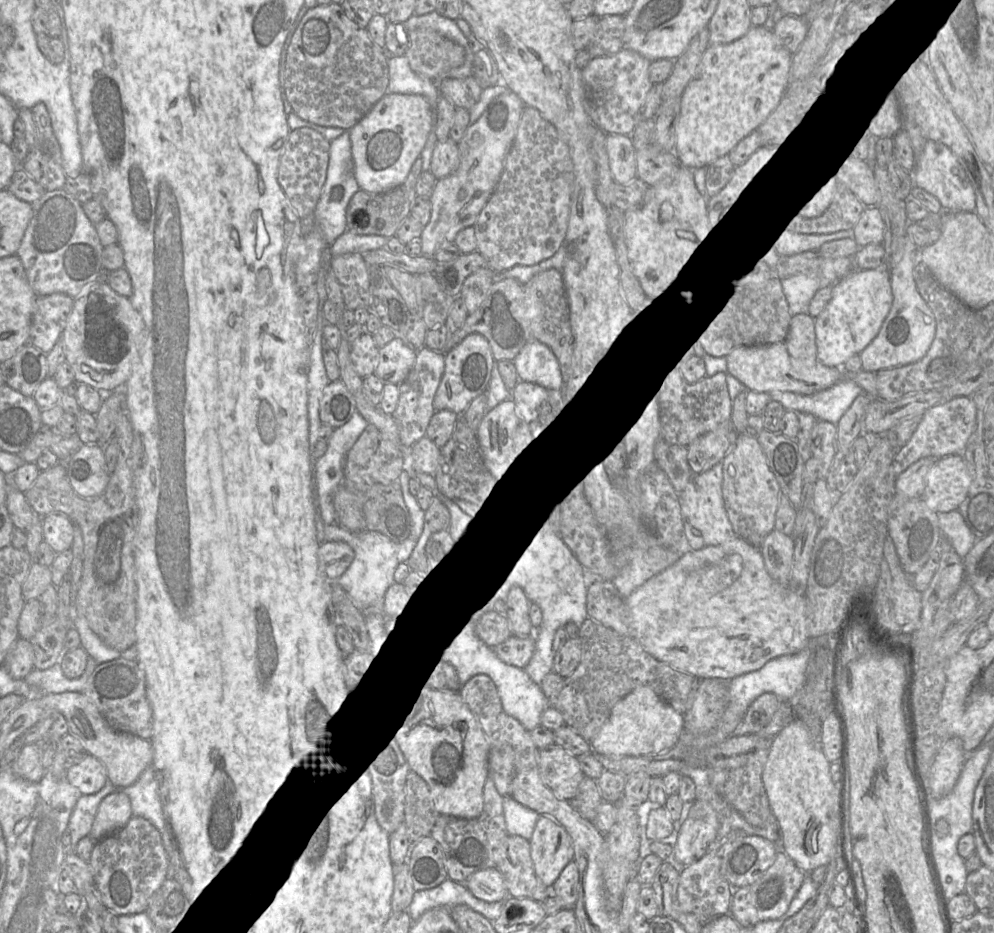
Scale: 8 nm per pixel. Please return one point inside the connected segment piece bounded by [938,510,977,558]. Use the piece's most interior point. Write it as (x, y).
(952, 525)

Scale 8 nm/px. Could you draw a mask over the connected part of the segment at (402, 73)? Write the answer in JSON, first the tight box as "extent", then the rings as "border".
{"extent":[384,47,440,108],"border":[[[386,47],[384,55],[388,59],[389,83],[387,92],[417,94],[423,96],[435,108],[440,96],[437,82],[415,73],[405,56],[394,56]]]}

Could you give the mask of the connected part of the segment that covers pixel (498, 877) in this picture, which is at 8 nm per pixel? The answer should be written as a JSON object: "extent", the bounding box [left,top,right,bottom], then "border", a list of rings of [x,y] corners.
{"extent":[464,868,508,902],"border":[[[496,868],[473,873],[467,878],[464,885],[472,895],[485,902],[501,902],[508,897],[505,879]]]}

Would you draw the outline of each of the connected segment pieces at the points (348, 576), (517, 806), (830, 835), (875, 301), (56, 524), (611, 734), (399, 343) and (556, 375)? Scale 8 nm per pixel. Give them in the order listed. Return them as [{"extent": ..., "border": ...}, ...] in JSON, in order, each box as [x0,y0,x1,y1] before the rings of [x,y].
[{"extent":[324,469,425,611],"border":[[[405,469],[398,478],[401,486],[404,502],[409,509],[412,528],[406,540],[396,543],[378,531],[352,532],[342,527],[338,523],[326,525],[324,528],[325,541],[342,541],[349,544],[355,556],[348,569],[336,579],[351,597],[355,605],[361,611],[363,609],[378,607],[387,591],[394,582],[394,572],[400,563],[407,563],[412,554],[424,528],[425,511],[419,506],[416,497],[409,491],[409,480],[414,477],[412,469]]]},{"extent":[503,797,539,841],"border":[[[512,797],[503,798],[503,813],[509,835],[518,835],[529,841],[539,814],[523,806]]]},{"extent":[762,717,837,873],"border":[[[795,717],[772,739],[769,756],[762,772],[769,804],[781,829],[779,849],[784,850],[805,873],[821,865],[828,865],[837,854],[837,785],[832,780],[830,765],[822,751],[821,740],[813,741],[805,724]]]},{"extent":[814,264,893,367],"border":[[[885,264],[869,270],[854,269],[832,286],[830,300],[814,319],[817,359],[827,367],[842,367],[876,337],[893,301]]]},{"extent":[42,513,74,553],"border":[[[52,513],[42,518],[44,540],[56,552],[60,553],[72,547],[74,523],[62,513]]]},{"extent":[590,685,683,757],"border":[[[639,685],[612,707],[608,719],[590,740],[590,745],[595,754],[609,757],[658,754],[674,747],[680,741],[683,730],[683,714],[664,702],[649,686]]]},{"extent":[374,337,417,385],"border":[[[394,337],[379,349],[379,360],[374,375],[379,377],[384,384],[399,385],[411,372],[417,351],[400,338]]]},{"extent":[513,341,563,390],"border":[[[529,341],[513,359],[513,363],[519,381],[561,390],[563,379],[558,359],[545,344]]]}]

